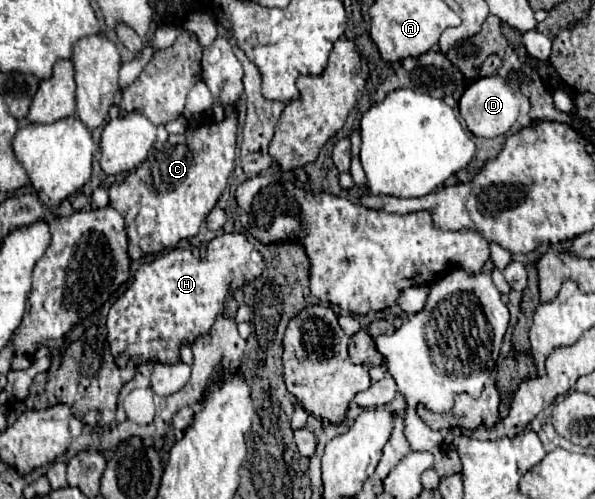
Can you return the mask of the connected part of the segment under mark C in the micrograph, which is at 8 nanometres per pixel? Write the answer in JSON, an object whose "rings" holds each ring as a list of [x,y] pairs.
{"rings":[[[231,110],[223,122],[203,122],[191,124],[183,134],[169,134],[165,150],[153,150],[149,158],[121,182],[109,186],[109,204],[125,218],[127,238],[129,238],[129,258],[141,260],[147,254],[173,248],[183,238],[193,238],[205,216],[215,208],[221,192],[227,186],[227,178],[235,162],[235,142],[237,140],[237,114]]]}

